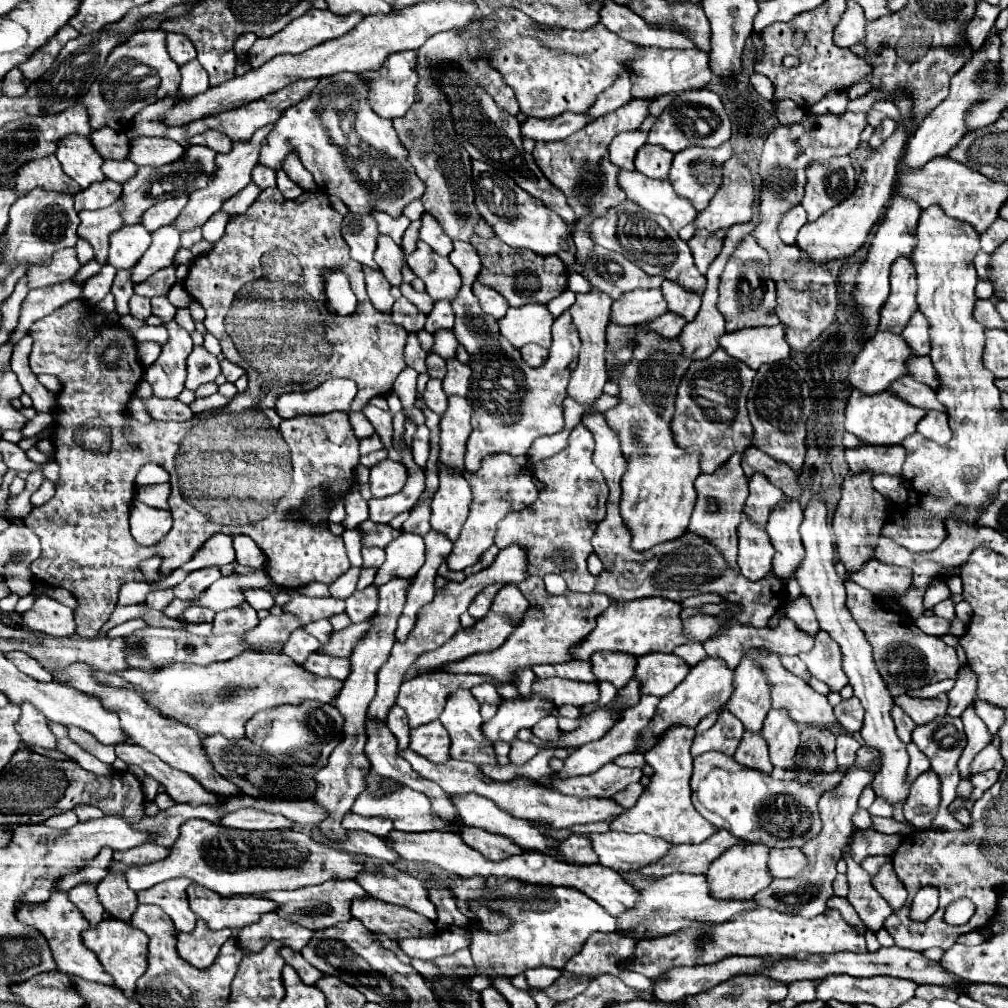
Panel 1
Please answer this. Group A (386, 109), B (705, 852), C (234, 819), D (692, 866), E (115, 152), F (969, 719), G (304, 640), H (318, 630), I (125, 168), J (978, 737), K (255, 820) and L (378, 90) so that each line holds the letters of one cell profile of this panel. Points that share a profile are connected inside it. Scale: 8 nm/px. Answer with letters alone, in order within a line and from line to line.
A L
B D
C K
E
F J
G
H
I

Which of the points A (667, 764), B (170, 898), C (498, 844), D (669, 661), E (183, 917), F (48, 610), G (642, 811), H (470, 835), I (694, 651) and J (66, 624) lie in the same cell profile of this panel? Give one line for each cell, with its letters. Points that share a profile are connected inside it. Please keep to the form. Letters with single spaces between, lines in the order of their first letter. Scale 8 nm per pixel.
A G
B E
C H
D
F J
I

